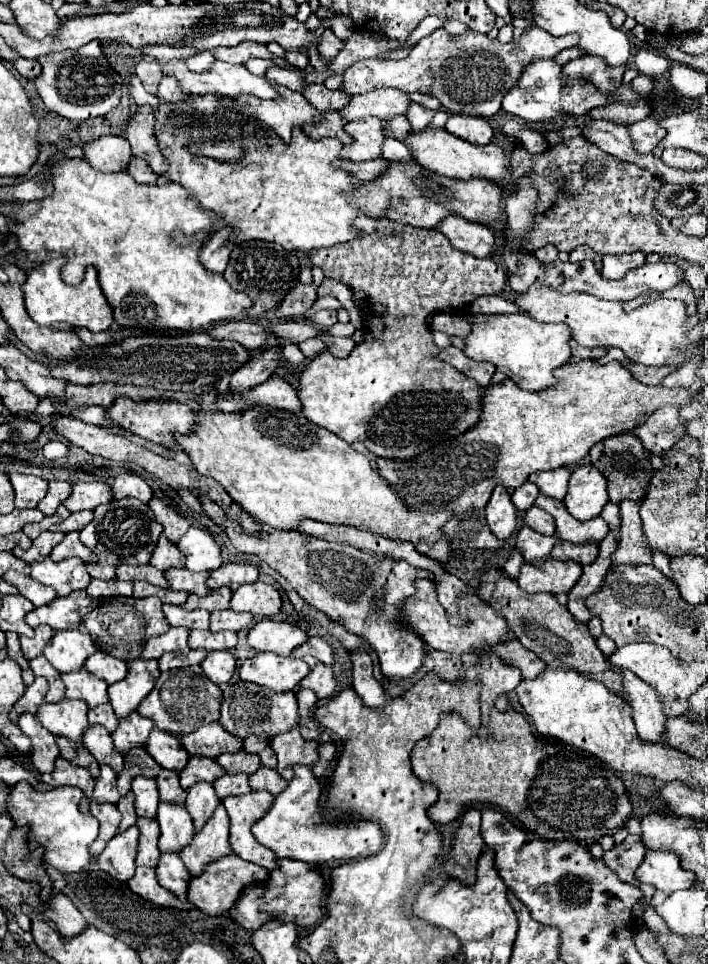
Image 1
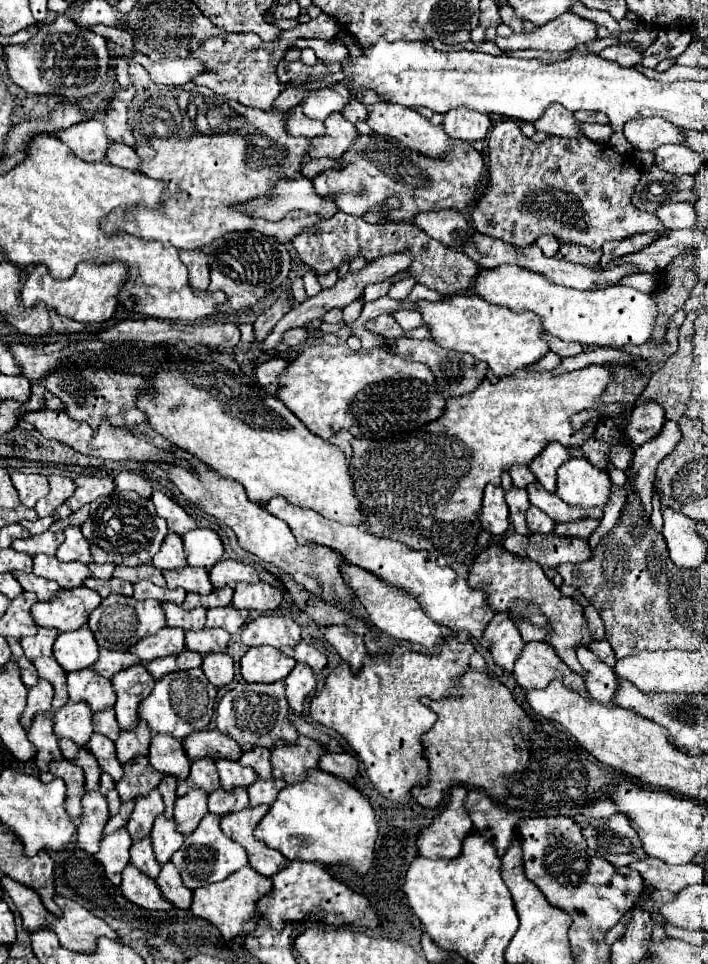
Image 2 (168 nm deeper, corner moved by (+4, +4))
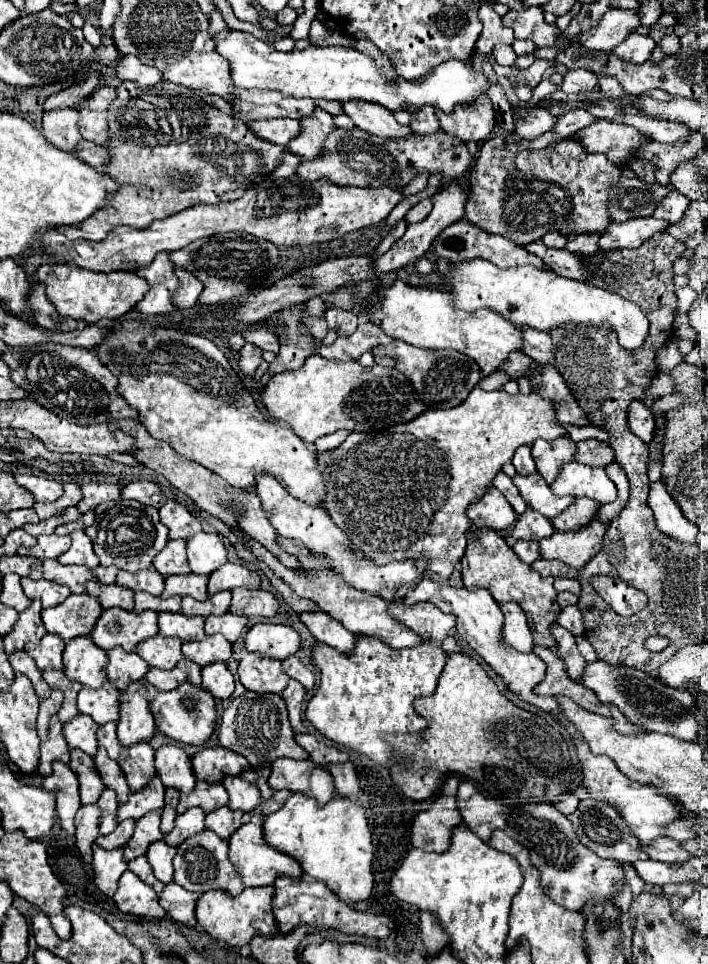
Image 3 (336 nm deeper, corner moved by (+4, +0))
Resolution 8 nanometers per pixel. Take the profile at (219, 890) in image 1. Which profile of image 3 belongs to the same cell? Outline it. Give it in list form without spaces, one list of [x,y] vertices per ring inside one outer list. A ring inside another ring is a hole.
[[[260,886],[260,888],[244,888],[238,896],[224,894],[220,890],[208,890],[200,896],[196,902],[196,920],[198,924],[220,942],[226,942],[228,946],[244,946],[248,944],[256,934],[274,936],[278,932],[274,914],[272,914],[272,886]]]

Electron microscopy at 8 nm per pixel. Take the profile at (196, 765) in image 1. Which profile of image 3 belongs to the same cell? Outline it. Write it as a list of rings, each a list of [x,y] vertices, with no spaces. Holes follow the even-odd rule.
[[[198,780],[196,788],[192,792],[180,796],[178,814],[186,812],[192,806],[202,808],[204,812],[212,812],[214,808],[224,806],[224,804],[228,804],[228,792],[226,792],[226,788],[222,788],[220,782],[218,784],[210,784],[210,782]]]

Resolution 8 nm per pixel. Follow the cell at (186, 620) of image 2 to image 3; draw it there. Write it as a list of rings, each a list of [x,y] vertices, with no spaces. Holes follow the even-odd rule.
[[[160,612],[158,626],[162,636],[178,636],[180,640],[202,640],[204,634],[204,618],[184,616],[180,612]]]

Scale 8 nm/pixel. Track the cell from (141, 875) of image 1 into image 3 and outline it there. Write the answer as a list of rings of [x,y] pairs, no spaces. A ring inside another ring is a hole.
[[[126,870],[118,882],[114,902],[122,912],[144,916],[144,918],[164,918],[166,912],[158,904],[158,894],[146,886],[136,874]]]

